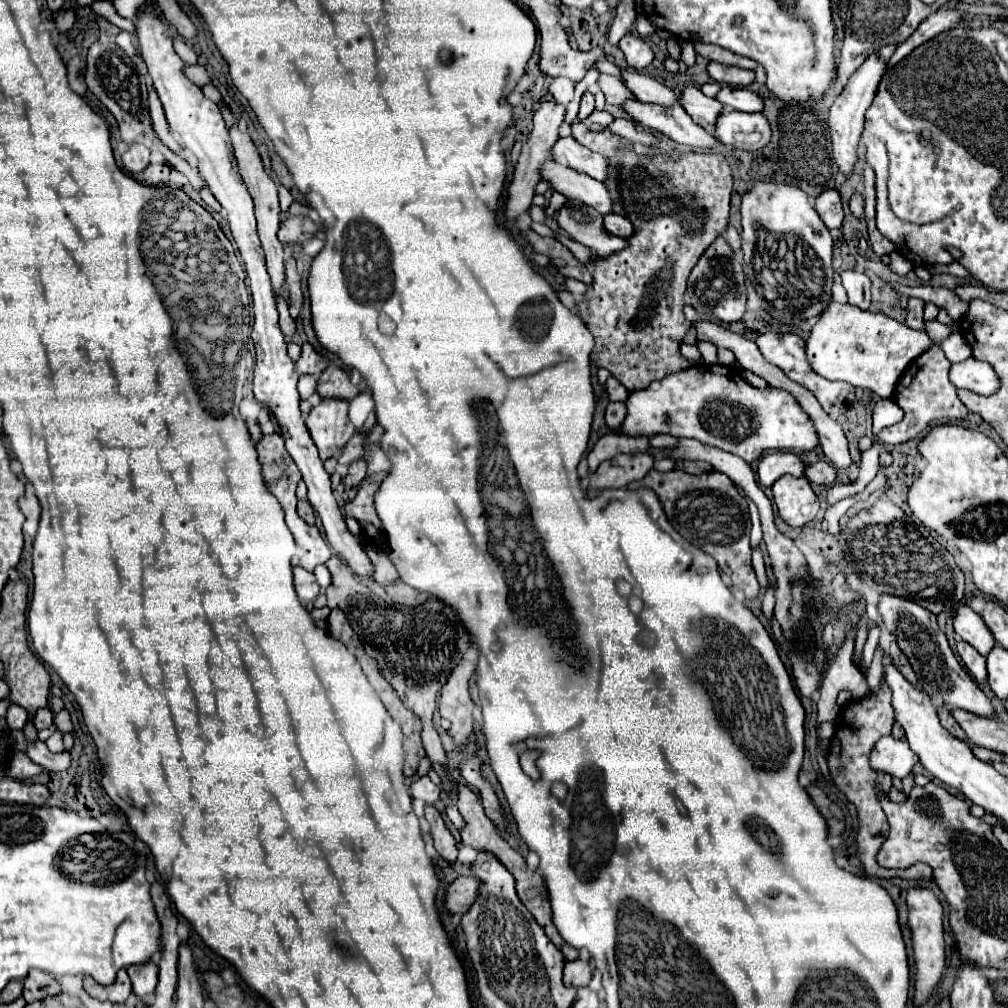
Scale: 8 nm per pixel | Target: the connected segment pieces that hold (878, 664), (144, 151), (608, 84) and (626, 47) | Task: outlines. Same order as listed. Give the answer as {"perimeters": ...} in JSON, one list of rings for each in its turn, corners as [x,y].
{"perimeters":[[[[878,646],[873,656],[871,668],[869,668],[867,676],[865,676],[871,694],[875,694],[875,692],[881,688],[881,678],[883,678],[883,656],[884,650]]],[[[133,144],[127,148],[127,152],[121,156],[121,160],[129,174],[137,174],[137,172],[145,170],[145,166],[149,164],[149,148],[143,144]]],[[[601,74],[597,80],[601,92],[605,94],[605,102],[607,104],[621,104],[627,98],[633,98],[633,94],[623,86],[623,82],[617,76],[609,76],[609,74]]],[[[633,34],[623,36],[621,42],[619,42],[619,48],[623,50],[627,64],[629,64],[631,68],[635,68],[635,70],[643,70],[643,68],[649,66],[651,60],[653,60],[653,50],[651,50],[649,44],[647,44],[643,38],[639,38],[639,36],[633,36]]]]}

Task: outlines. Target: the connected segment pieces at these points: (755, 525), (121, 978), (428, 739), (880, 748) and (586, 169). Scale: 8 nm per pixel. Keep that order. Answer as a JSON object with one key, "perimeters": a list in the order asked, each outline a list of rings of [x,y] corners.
{"perimeters":[[[[747,500],[747,502],[749,502],[749,510],[751,510],[751,522],[752,522],[750,545],[751,548],[754,550],[760,547],[763,541],[763,533],[758,509],[755,508],[755,504],[753,504],[751,500]]],[[[119,970],[115,982],[109,984],[109,986],[101,986],[101,984],[93,982],[93,978],[89,978],[89,976],[83,978],[83,984],[85,984],[87,994],[93,996],[93,998],[97,998],[97,1000],[125,1002],[127,996],[131,994],[131,980],[129,980],[129,976],[127,976],[125,970]]],[[[337,554],[331,556],[325,566],[333,578],[325,592],[327,606],[345,612],[367,654],[379,662],[383,676],[397,690],[401,702],[421,718],[421,738],[429,760],[433,764],[445,764],[445,750],[437,730],[431,726],[431,716],[437,708],[437,694],[449,676],[447,672],[451,672],[453,666],[461,662],[471,642],[467,626],[457,618],[457,612],[451,606],[445,606],[441,600],[429,600],[423,604],[423,608],[417,606],[417,612],[415,608],[393,604],[381,586],[363,584]]],[[[885,736],[877,740],[869,760],[873,770],[885,772],[893,778],[905,778],[919,758],[911,752],[907,740],[895,740],[893,736]]],[[[573,136],[557,140],[557,146],[553,146],[553,160],[561,160],[569,168],[583,172],[595,180],[605,180],[607,166],[609,166],[609,160],[605,160],[597,152],[585,148]]]]}

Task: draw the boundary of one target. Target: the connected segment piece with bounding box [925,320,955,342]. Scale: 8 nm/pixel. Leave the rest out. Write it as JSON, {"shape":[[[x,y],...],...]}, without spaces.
{"shape":[[[931,320],[931,322],[925,322],[927,324],[927,334],[933,338],[933,342],[939,342],[939,340],[943,340],[945,336],[949,336],[955,328],[949,328],[949,326],[945,326],[945,324],[939,324],[937,320]]]}

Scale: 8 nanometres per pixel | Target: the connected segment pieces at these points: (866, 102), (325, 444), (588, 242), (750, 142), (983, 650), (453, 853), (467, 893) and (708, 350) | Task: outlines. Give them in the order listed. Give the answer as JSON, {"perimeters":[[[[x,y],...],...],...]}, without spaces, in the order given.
{"perimeters":[[[[883,46],[879,48],[875,54],[871,54],[867,58],[867,62],[849,78],[847,86],[843,88],[843,92],[835,98],[831,112],[829,112],[829,128],[831,128],[831,140],[833,140],[833,156],[835,162],[839,164],[839,168],[849,176],[853,172],[853,164],[857,160],[857,146],[859,146],[859,138],[863,132],[863,122],[865,122],[865,112],[871,106],[875,92],[877,92],[877,84],[885,72],[887,60],[891,58],[891,54],[895,52],[895,46]]],[[[325,398],[325,402],[311,408],[305,422],[321,460],[327,460],[343,450],[343,446],[355,434],[355,426],[349,420],[347,410],[349,402],[341,402],[341,398]]],[[[567,202],[557,212],[557,222],[559,228],[563,228],[573,240],[585,244],[587,248],[593,248],[601,256],[609,256],[627,246],[625,238],[605,232],[603,216],[583,202],[575,202],[575,206],[573,202]]],[[[725,110],[717,116],[713,136],[741,150],[759,150],[769,144],[771,128],[763,114]]],[[[961,606],[955,612],[953,628],[965,642],[969,642],[983,656],[987,656],[995,644],[995,638],[989,632],[989,628],[985,626],[983,618],[977,612],[973,612],[969,606]]],[[[427,804],[425,806],[425,818],[431,824],[431,834],[433,834],[435,848],[439,852],[439,856],[449,860],[449,862],[455,862],[455,858],[457,858],[457,844],[455,844],[455,838],[451,836],[451,832],[447,830],[439,810],[435,806]]],[[[459,876],[447,890],[447,902],[445,906],[451,910],[451,914],[465,914],[469,906],[477,900],[481,880],[477,876]]],[[[701,342],[699,352],[701,352],[705,364],[721,364],[719,358],[717,358],[717,348],[711,346],[711,342]]]]}

